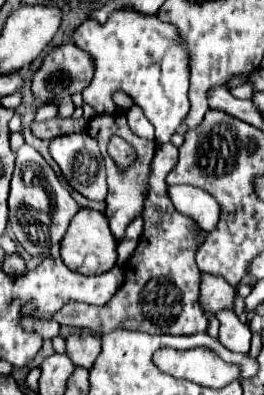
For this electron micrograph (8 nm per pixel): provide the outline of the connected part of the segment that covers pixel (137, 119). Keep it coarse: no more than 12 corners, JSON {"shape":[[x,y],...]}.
{"shape":[[139,106],[127,112],[129,128],[153,140],[153,126]]}

